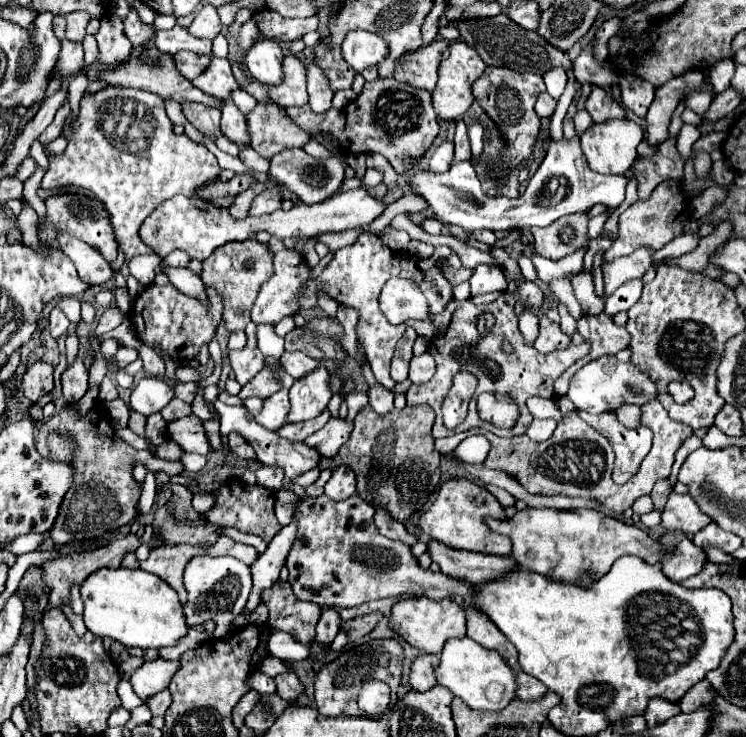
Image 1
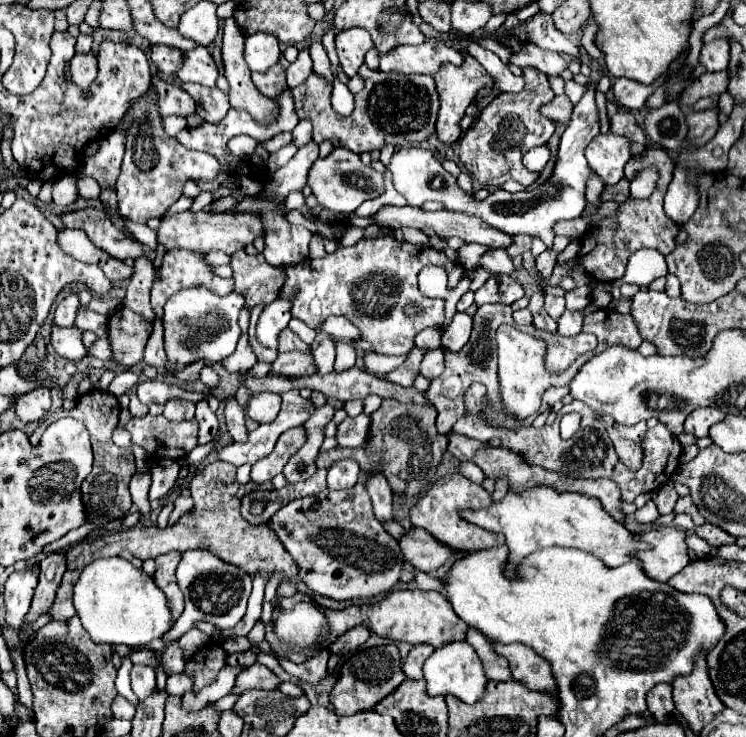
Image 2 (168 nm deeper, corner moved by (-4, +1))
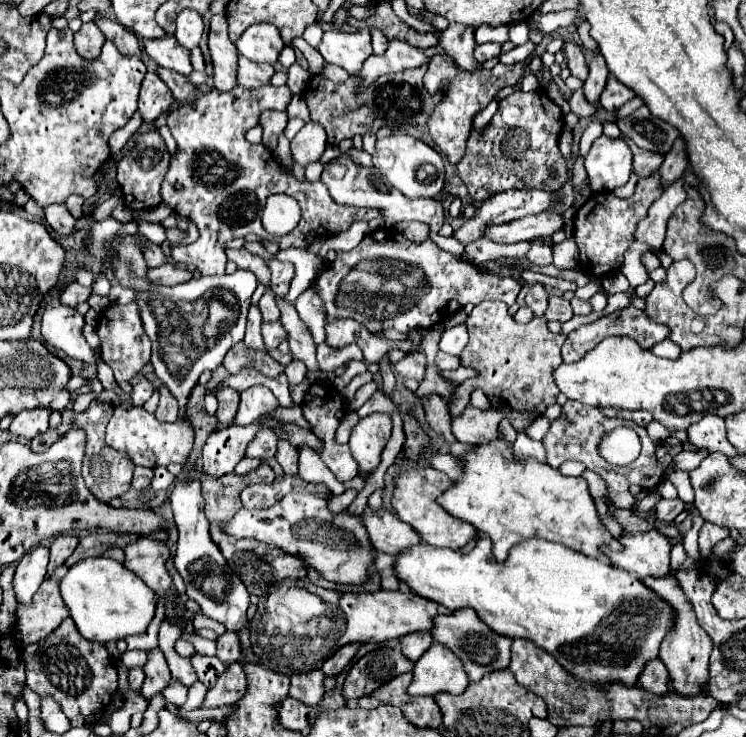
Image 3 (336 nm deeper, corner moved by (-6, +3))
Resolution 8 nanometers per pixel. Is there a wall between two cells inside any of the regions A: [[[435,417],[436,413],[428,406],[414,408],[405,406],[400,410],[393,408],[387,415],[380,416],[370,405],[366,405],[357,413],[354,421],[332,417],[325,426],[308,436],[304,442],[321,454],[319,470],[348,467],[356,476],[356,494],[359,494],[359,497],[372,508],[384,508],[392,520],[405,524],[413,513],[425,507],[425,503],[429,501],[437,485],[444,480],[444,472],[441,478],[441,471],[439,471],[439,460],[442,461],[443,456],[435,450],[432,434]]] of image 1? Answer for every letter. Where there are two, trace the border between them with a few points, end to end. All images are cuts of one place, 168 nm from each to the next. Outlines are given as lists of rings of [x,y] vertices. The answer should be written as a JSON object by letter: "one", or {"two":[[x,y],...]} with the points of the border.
{"A":{"two":[[352,421],[353,426],[345,442],[335,454],[322,458]]}}

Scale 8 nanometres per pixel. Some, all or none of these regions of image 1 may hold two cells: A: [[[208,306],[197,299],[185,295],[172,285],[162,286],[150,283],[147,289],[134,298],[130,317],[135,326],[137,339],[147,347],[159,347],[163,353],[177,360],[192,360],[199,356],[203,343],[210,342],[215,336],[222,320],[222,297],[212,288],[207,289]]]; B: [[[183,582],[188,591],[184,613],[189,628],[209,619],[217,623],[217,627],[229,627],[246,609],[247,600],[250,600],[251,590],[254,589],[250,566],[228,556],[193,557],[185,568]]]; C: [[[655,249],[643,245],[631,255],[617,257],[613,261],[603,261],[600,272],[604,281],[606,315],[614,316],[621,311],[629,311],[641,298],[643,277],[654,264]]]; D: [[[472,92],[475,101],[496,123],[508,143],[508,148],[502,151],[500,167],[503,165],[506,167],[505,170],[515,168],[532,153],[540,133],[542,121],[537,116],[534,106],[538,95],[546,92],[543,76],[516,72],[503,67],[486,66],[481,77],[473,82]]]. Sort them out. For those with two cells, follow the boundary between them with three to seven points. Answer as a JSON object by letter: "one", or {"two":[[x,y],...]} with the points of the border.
{"A":"one","B":"one","C":{"two":[[640,278],[632,278],[623,282],[606,300]]},"D":"one"}

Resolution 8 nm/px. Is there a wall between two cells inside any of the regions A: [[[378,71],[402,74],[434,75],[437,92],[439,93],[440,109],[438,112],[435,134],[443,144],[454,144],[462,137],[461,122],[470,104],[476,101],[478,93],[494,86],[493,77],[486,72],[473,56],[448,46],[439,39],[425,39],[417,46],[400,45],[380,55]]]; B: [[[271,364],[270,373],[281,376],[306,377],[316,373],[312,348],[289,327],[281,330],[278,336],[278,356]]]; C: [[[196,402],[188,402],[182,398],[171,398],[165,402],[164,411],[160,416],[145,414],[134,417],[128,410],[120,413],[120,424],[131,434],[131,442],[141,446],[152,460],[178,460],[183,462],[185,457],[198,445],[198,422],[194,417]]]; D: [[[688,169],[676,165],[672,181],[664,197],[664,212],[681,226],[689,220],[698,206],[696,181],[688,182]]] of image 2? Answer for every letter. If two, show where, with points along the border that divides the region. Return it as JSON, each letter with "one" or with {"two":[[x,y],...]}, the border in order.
{"A":{"two":[[467,54],[460,64],[446,61],[434,75]]},"B":{"two":[[311,348],[304,351],[289,350],[278,353]]},"C":{"two":[[162,415],[169,420],[190,419],[193,417]]},"D":"one"}

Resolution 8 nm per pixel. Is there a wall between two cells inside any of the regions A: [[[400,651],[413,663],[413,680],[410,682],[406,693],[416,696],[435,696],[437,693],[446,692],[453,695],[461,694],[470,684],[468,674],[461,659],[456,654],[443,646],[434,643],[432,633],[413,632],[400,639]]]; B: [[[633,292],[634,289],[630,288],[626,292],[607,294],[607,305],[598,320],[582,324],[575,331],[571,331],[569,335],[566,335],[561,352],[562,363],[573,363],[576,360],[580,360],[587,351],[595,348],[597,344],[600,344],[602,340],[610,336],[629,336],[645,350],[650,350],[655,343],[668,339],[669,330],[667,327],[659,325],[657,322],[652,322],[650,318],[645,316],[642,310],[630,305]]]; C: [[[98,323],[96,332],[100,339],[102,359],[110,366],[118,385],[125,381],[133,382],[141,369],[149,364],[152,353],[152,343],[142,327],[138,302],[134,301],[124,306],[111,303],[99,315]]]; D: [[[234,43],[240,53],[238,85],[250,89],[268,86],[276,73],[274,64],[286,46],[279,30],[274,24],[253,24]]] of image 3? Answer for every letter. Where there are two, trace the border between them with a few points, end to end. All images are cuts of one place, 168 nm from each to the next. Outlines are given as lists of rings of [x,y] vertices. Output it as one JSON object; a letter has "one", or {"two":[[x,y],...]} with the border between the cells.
{"A":{"two":[[433,642],[416,660],[414,665]]},"B":{"two":[[630,305],[605,315],[601,314]]},"C":"one","D":{"two":[[240,55],[242,54],[255,62],[271,63],[273,65]]}}

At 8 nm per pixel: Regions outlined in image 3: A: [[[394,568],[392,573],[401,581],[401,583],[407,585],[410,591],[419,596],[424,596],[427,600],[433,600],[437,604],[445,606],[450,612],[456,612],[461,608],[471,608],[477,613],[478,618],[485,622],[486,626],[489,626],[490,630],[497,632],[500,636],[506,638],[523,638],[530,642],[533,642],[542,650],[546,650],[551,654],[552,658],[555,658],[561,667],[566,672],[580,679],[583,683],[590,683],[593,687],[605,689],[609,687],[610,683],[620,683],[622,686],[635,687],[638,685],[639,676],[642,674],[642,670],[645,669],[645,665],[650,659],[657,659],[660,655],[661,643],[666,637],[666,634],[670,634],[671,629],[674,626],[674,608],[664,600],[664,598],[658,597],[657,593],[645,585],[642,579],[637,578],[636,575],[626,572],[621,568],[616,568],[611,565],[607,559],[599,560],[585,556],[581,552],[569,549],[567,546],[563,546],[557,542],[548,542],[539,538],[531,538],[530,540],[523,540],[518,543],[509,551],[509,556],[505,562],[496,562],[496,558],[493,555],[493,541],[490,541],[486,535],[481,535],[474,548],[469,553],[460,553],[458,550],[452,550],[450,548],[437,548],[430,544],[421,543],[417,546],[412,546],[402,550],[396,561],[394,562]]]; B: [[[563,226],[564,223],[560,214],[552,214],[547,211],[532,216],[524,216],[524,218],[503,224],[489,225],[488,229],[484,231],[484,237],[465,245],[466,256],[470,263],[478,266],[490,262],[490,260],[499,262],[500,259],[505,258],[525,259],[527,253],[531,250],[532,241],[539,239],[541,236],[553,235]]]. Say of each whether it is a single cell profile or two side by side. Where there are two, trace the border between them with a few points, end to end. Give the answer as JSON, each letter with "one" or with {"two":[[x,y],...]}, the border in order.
{"A":"one","B":{"two":[[484,237],[503,244],[515,243],[525,239],[531,241]]}}

